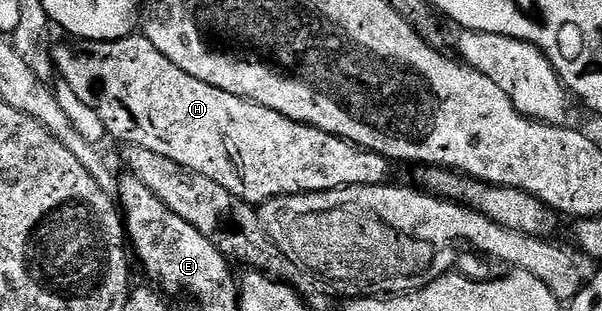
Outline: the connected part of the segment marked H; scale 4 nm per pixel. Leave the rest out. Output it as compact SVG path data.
M133 33L124 39L104 42L86 39L68 42L70 43L56 43L53 46L51 44L50 54L55 70L58 72L59 78L66 85L70 85L78 99L82 101L82 105L94 105L98 117L102 119L102 125L105 126L107 134L111 138L122 139L121 142L126 145L141 146L142 149L161 154L162 157L168 157L196 173L202 173L203 177L216 181L218 185L222 185L224 189L228 189L230 193L244 199L247 203L259 205L265 203L267 199L277 199L279 195L305 195L311 191L333 191L339 187L378 187L389 182L388 174L391 173L393 164L388 156L379 155L376 151L367 151L365 147L359 147L357 143L351 143L342 137L331 135L306 123L299 123L274 109L268 109L266 105L258 105L254 101L243 99L234 93L226 93L226 89L206 85L206 81L198 81L198 77L190 77L190 73L182 73L182 69L178 69L178 65L174 65L174 61L170 61L170 57L162 57L162 53L158 53L158 49L154 49L154 45L150 45L150 41L145 39L143 34Z

